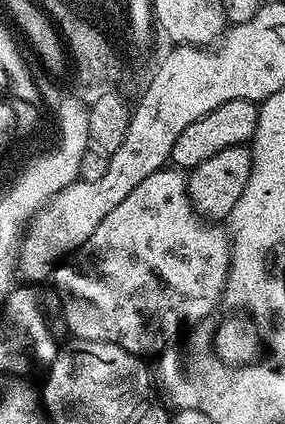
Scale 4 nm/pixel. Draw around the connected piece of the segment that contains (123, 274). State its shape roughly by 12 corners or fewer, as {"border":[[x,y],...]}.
{"border":[[151,173],[54,267],[73,339],[156,356],[222,302],[228,230]]}

